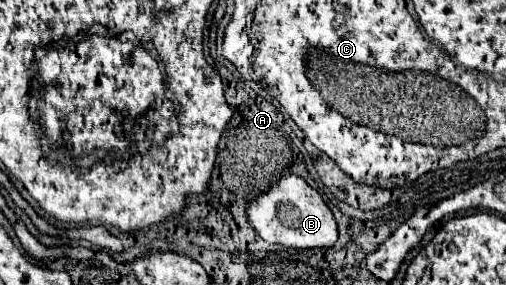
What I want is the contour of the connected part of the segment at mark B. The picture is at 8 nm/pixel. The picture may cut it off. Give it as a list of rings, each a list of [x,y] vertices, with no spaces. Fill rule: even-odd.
[[[298,174],[282,176],[272,188],[266,188],[266,192],[260,192],[256,198],[252,198],[246,208],[246,220],[266,242],[292,248],[328,248],[338,240],[338,228],[332,210],[322,200],[318,190],[308,186]]]

